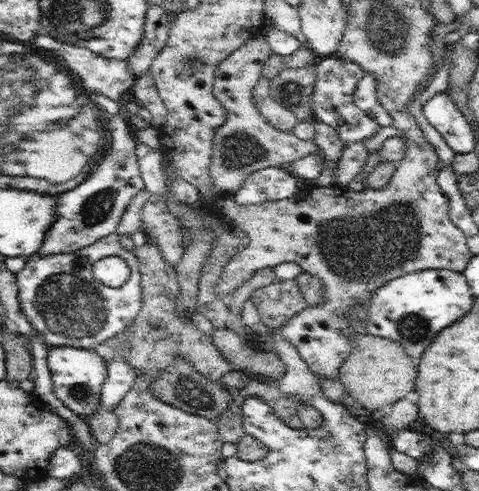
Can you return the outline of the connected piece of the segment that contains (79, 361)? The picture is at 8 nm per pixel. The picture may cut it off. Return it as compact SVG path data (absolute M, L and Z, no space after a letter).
M49 347L47 366L51 371L53 392L74 415L92 416L101 405L101 387L107 376L107 364L98 353L80 347Z

